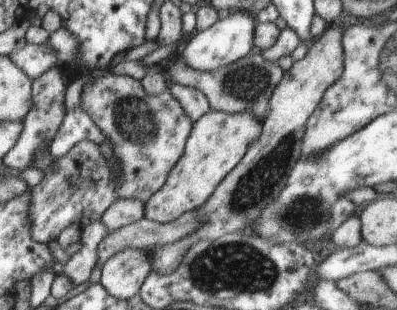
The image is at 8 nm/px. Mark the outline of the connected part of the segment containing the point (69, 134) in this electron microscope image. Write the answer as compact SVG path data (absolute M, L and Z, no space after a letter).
M80 108L67 112L64 121L49 145L51 156L61 158L65 156L77 143L90 140L101 147L103 156L109 161L108 164L114 171L115 178L121 174L121 166L113 157L113 146L105 137L101 129L90 119L90 116Z

